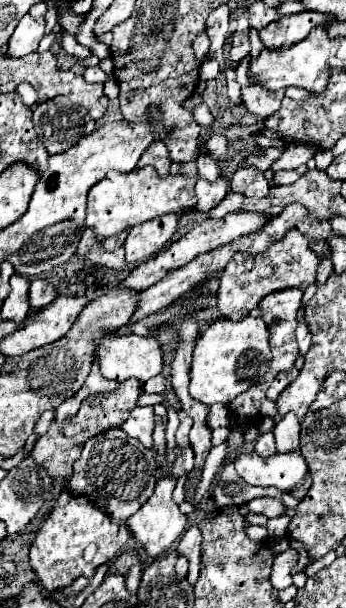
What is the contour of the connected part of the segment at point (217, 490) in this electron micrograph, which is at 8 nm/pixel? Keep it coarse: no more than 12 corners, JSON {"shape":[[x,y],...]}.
{"shape":[[227,463],[213,487],[219,507],[245,505],[249,499],[275,497],[287,509],[301,499],[275,487],[245,483]]}

